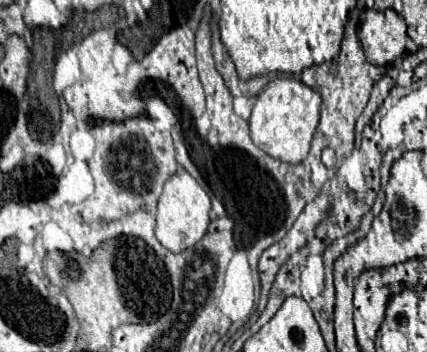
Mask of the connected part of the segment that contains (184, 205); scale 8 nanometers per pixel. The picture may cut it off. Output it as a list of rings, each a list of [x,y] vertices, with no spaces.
[[[178,169],[164,185],[164,191],[158,199],[158,215],[156,215],[156,239],[172,253],[182,253],[194,247],[208,231],[210,225],[210,197],[198,185],[198,181],[188,175],[188,171]]]

